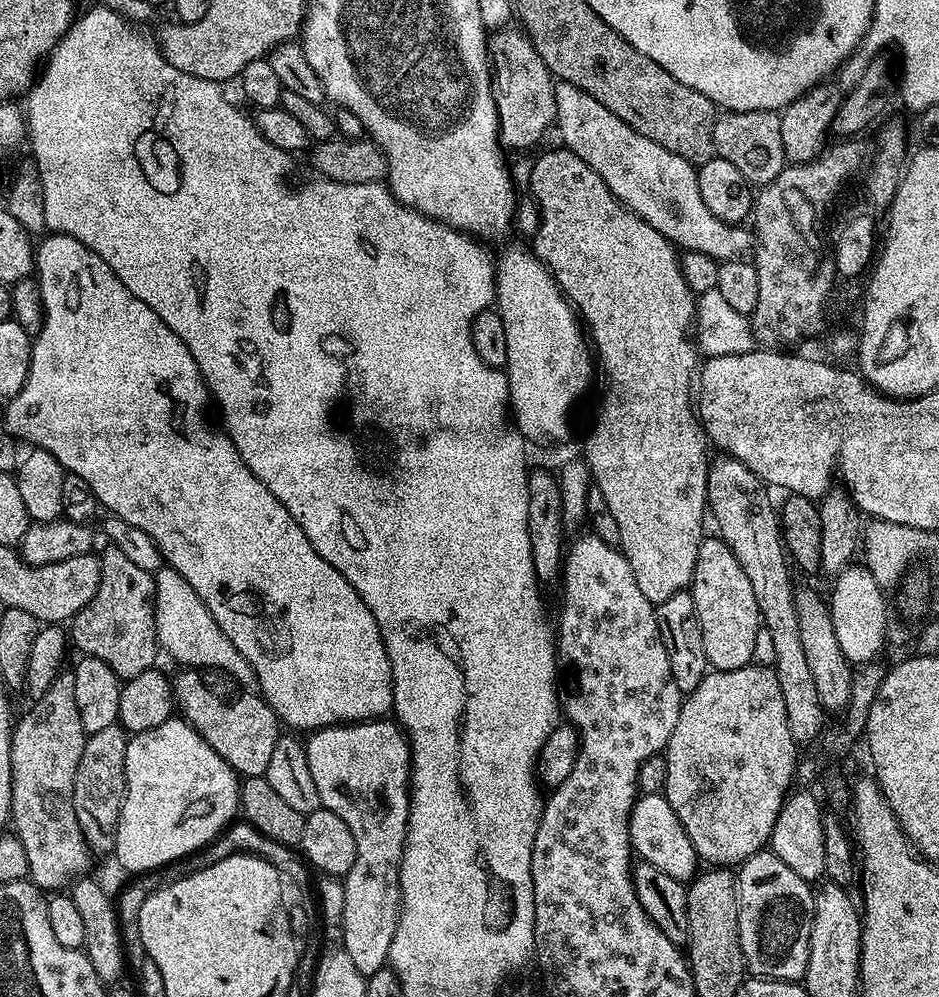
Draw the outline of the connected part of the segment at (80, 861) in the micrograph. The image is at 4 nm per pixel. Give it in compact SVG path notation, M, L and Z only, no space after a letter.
M71 670L61 672L58 678L54 678L54 686L50 686L50 690L46 690L46 694L35 697L32 709L25 714L24 717L15 721L12 730L12 745L10 746L10 766L12 767L12 818L11 827L14 829L14 835L20 839L23 848L26 850L26 862L28 863L28 876L31 883L35 884L41 890L64 890L69 887L77 878L83 877L84 872L92 864L94 853L88 847L86 838L82 834L82 826L78 826L78 818L74 814L74 774L78 762L82 758L82 750L84 749L84 741L86 733L82 726L82 718L78 718L78 701L74 698L74 674Z

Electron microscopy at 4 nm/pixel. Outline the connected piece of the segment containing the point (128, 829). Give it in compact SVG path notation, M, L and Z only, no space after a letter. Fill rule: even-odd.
M183 718L129 735L126 790L118 818L114 859L128 874L163 868L196 852L233 823L242 780Z

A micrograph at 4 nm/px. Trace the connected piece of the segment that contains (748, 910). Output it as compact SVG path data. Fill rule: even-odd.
M761 850L739 865L736 897L740 903L738 930L745 969L756 978L803 981L814 922L813 885L798 878L771 850Z

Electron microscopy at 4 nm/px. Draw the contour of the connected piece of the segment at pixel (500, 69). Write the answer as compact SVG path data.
M509 26L491 33L488 54L492 65L492 93L498 110L500 143L505 149L532 148L548 131L553 131L556 121L556 84L552 71L542 62L538 50L534 50L528 33L516 26Z

